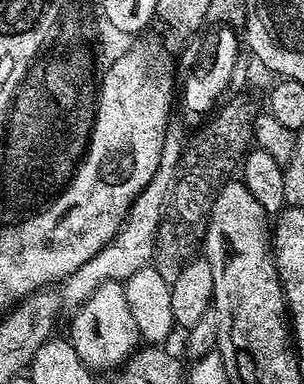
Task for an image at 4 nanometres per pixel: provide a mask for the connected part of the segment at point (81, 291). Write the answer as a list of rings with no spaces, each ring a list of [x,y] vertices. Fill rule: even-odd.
[[[175,130],[168,131],[165,146],[161,150],[161,162],[157,166],[157,174],[153,174],[149,186],[145,186],[145,190],[141,190],[141,194],[137,194],[121,230],[103,249],[97,254],[93,254],[93,258],[89,258],[89,262],[85,262],[85,266],[81,266],[81,270],[68,276],[62,283],[61,300],[66,307],[68,304],[68,309],[74,310],[80,304],[85,303],[93,294],[93,290],[97,290],[97,286],[110,280],[125,282],[130,276],[137,274],[137,270],[148,267],[152,263],[157,230],[163,221],[163,213],[167,210],[167,198],[171,195],[171,185],[175,183],[184,147],[185,136]]]

